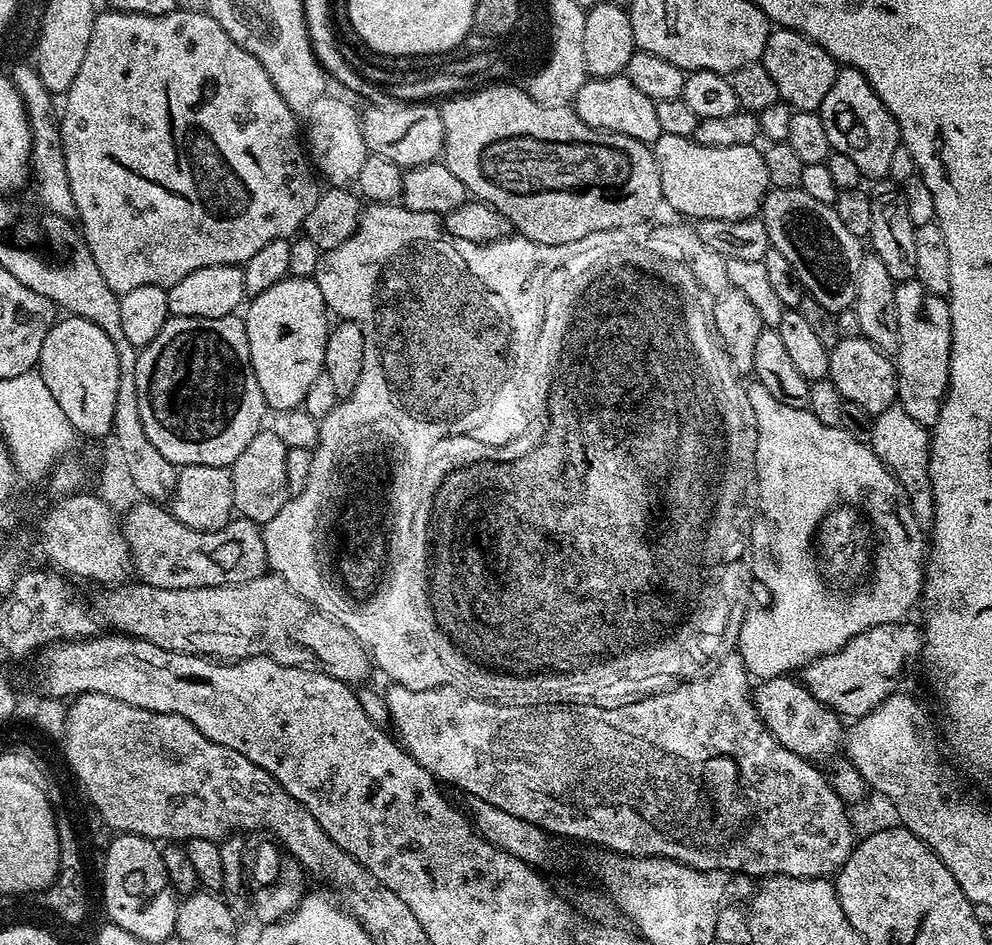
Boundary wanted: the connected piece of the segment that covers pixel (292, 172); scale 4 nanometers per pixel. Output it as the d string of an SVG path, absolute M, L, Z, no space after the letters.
M177 10L165 16L107 11L101 11L96 17L82 70L78 70L78 78L74 78L68 87L64 120L62 116L59 121L74 216L76 220L80 219L78 228L83 243L84 240L88 243L87 255L98 262L98 270L102 270L106 286L110 286L110 290L117 294L138 290L138 286L158 286L167 290L182 282L182 278L194 270L219 264L243 266L247 260L254 258L256 251L266 246L266 242L295 237L303 229L310 210L314 210L314 202L318 202L322 188L316 185L318 176L306 155L301 129L300 132L296 129L297 113L291 112L286 106L259 62L246 54L242 46L234 43L230 34L226 34L226 30L222 30L222 26L218 26L218 22L207 11Z

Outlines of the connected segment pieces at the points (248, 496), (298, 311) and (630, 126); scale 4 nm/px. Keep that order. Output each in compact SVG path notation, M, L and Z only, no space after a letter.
M262 430L250 438L246 450L238 458L230 471L234 482L234 509L243 519L252 520L261 526L268 524L278 510L290 499L290 483L287 468L288 448L271 430Z
M285 278L270 286L270 290L251 297L247 308L248 313L243 313L242 319L248 339L252 369L258 378L258 386L264 395L265 405L276 412L299 409L307 397L307 392L324 370L324 355L330 331L330 323L328 324L330 312L322 298L322 290L312 278Z
M623 74L585 80L582 90L578 90L576 95L574 111L589 130L596 131L597 128L607 134L629 136L649 146L655 145L656 139L662 135L655 103L646 98Z

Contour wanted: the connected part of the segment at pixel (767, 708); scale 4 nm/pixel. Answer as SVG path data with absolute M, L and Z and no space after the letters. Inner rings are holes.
M785 674L757 683L757 688L756 685L754 688L755 713L765 731L783 748L809 762L820 762L823 756L832 756L839 748L841 751L842 720L835 712L819 704L799 679L792 678Z

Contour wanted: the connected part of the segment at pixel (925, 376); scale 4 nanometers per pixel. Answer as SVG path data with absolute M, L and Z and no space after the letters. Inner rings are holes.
M916 282L897 283L892 290L892 322L896 329L894 369L896 374L896 399L902 410L916 424L930 426L940 416L940 406L947 387L946 340L940 337L940 328L932 321L924 305L925 292Z

